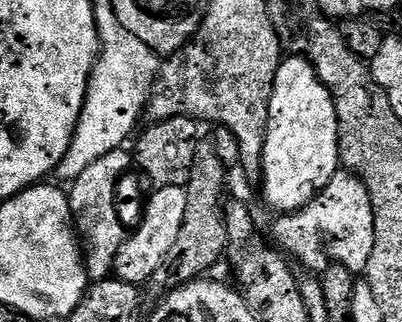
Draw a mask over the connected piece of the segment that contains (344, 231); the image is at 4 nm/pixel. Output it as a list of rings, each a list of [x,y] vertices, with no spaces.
[[[337,171],[326,187],[306,207],[279,218],[276,233],[280,241],[312,269],[323,271],[329,265],[346,267],[354,275],[365,272],[374,251],[374,213],[370,195],[360,178],[347,171]]]

